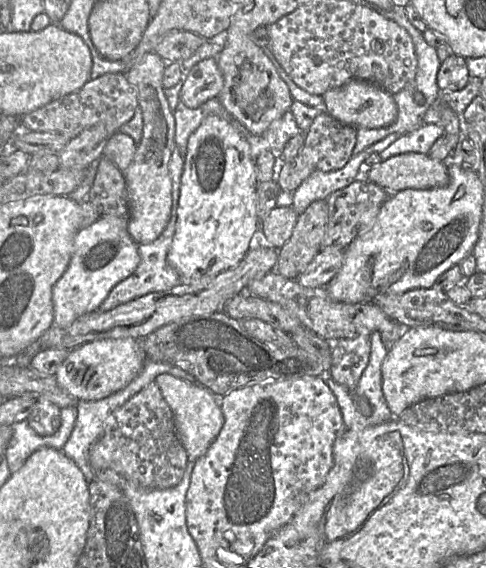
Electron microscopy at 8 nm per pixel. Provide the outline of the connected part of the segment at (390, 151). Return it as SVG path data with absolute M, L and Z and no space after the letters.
M424 123L418 129L401 134L397 140L379 153L382 161L405 153L427 154L433 144L445 134L438 123Z

